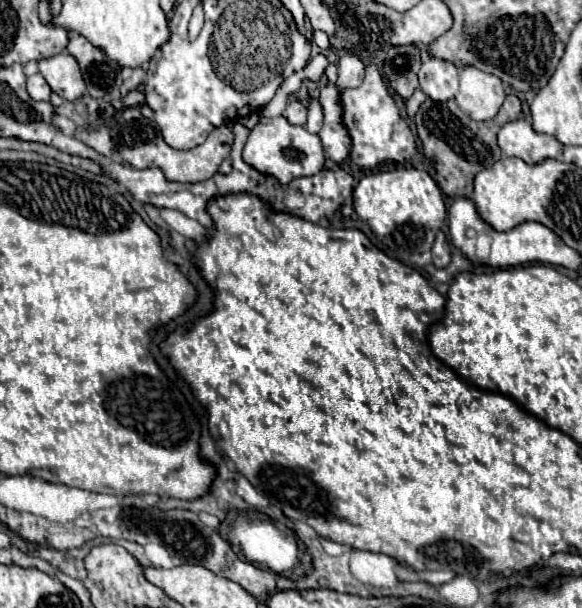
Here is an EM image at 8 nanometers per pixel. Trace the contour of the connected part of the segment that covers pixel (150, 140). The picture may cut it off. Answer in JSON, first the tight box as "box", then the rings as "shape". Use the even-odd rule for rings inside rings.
{"box":[110,117,232,183],"shape":[[[144,117],[134,121],[134,123],[112,125],[110,135],[112,135],[112,141],[114,141],[118,153],[122,155],[122,159],[126,163],[130,163],[136,169],[146,169],[146,167],[152,167],[152,165],[160,167],[170,181],[178,181],[178,183],[198,183],[198,181],[210,179],[218,171],[220,163],[230,155],[230,147],[232,147],[232,131],[226,125],[216,127],[202,145],[198,145],[190,151],[172,149],[162,139],[160,127],[152,119],[144,119]]]}

